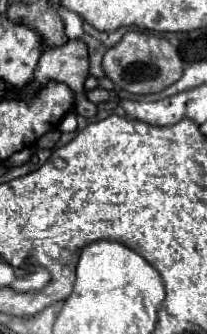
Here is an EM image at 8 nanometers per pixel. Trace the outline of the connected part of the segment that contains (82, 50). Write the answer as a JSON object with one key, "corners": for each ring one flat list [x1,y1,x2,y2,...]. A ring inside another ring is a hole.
{"corners":[[81,39,67,41,61,47,45,49,41,55,37,69,35,69,35,81,27,87,23,97,33,97,35,89,39,85,45,85,47,81,59,81,69,85,69,89,75,93,75,111,83,117,95,117,97,107,85,97,85,79,89,77,89,51,87,45]]}

